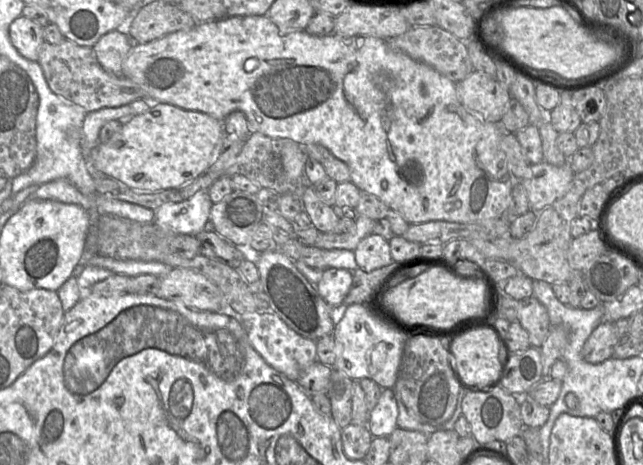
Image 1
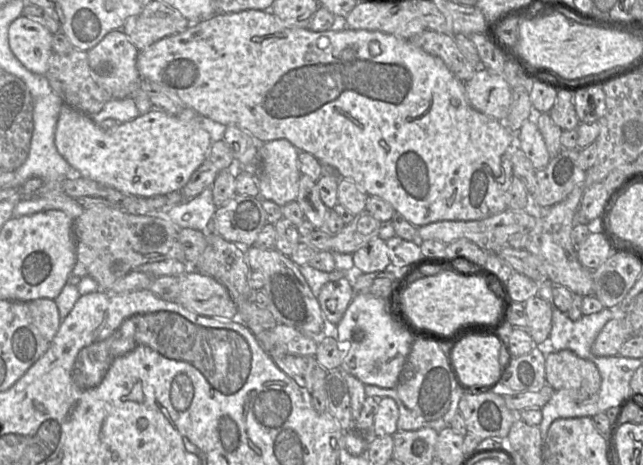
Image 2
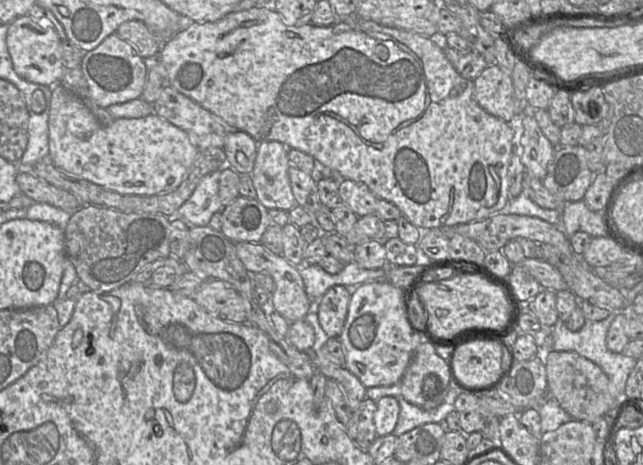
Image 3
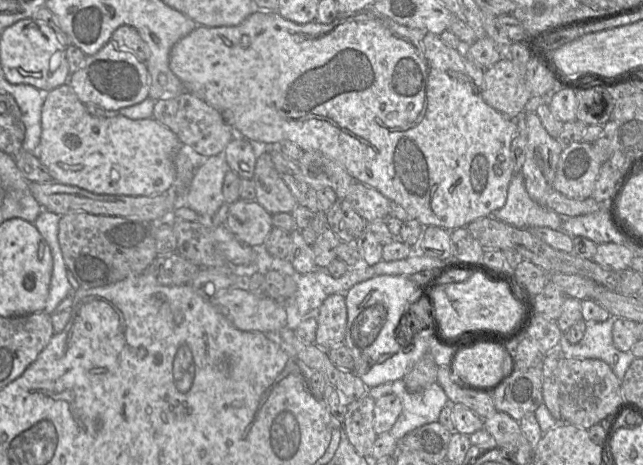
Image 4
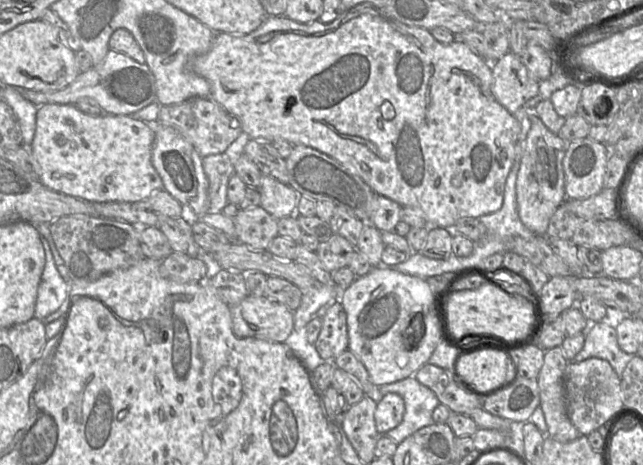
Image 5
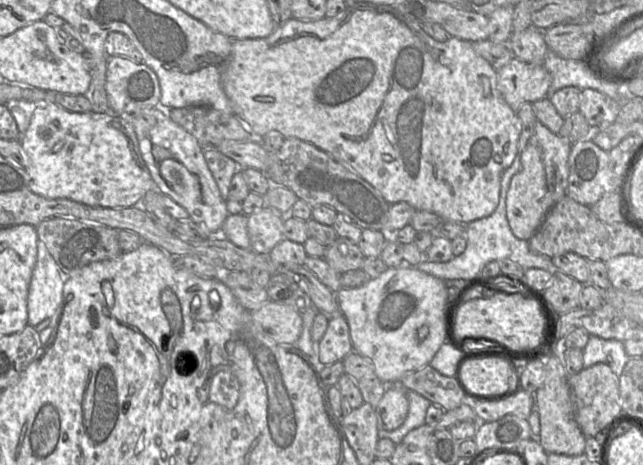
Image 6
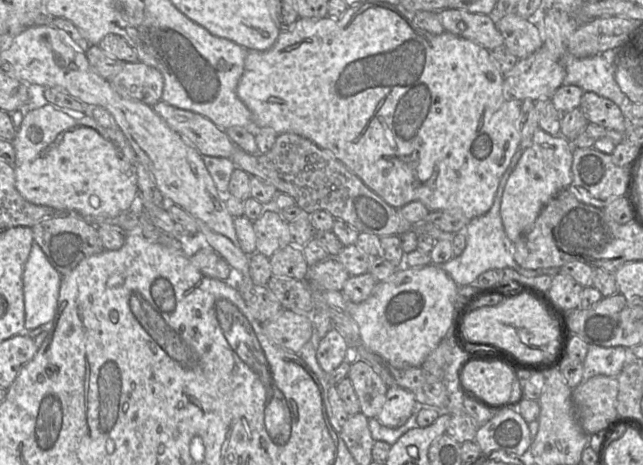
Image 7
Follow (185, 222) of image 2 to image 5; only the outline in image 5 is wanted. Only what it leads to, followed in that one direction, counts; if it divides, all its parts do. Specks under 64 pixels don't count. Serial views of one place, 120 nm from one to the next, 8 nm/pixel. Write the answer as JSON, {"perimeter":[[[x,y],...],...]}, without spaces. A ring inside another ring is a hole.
{"perimeter":[[[225,153],[207,155],[202,158],[204,172],[209,182],[209,213],[218,213],[227,205],[227,187],[235,173],[234,164]]]}

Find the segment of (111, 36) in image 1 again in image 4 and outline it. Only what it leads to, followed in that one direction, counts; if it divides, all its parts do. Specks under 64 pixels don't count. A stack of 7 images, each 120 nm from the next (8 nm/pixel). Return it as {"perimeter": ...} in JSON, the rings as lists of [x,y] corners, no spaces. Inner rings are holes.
{"perimeter":[[[112,40],[96,54],[87,55],[83,66],[70,75],[68,83],[82,103],[94,103],[108,111],[119,111],[138,104],[149,97],[150,91],[146,62],[140,61],[133,52],[119,47]]]}

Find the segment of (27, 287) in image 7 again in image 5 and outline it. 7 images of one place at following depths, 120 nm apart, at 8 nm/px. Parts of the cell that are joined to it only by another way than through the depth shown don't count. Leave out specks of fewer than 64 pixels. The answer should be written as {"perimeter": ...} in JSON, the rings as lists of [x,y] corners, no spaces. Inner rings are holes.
{"perimeter":[[[41,236],[41,242],[45,252],[45,266],[38,286],[34,311],[34,317],[40,320],[61,305],[68,304],[70,287],[58,271],[48,241]]]}

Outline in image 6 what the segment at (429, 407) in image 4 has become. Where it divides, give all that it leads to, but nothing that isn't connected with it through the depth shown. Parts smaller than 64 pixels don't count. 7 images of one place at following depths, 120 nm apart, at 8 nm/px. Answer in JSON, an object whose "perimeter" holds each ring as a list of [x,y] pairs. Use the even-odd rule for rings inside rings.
{"perimeter":[[[406,390],[409,411],[404,423],[395,430],[378,430],[379,438],[389,438],[394,444],[399,444],[404,436],[411,430],[425,424],[428,407],[432,404],[428,399],[412,390]]]}

